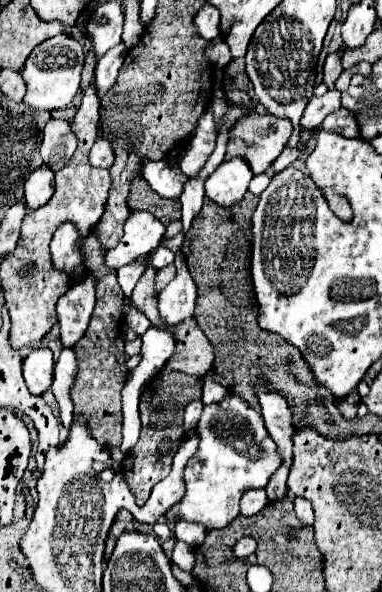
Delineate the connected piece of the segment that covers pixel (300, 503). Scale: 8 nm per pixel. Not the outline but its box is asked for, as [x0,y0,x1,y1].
[294,498,314,526]

